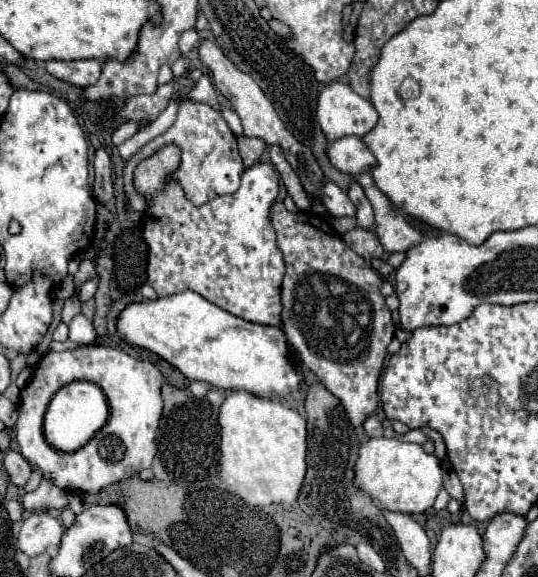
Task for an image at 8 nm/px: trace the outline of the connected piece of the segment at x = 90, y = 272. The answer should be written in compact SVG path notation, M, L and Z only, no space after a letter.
M82 259L82 261L80 261L80 269L78 269L78 273L74 275L74 285L76 285L76 289L78 289L86 279L90 279L90 277L94 277L94 275L96 275L94 261Z

